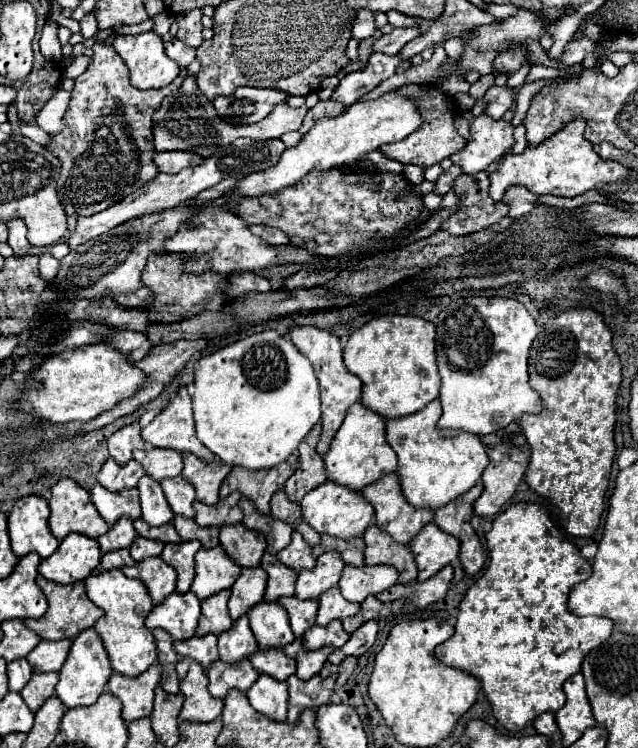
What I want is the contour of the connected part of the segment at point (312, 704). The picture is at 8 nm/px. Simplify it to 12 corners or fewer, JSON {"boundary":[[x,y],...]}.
{"boundary":[[288,677],[288,721],[294,725],[304,709],[330,703],[332,677],[306,681]]}

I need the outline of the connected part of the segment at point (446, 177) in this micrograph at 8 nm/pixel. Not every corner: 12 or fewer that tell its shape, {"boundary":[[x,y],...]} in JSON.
{"boundary":[[452,165],[436,179],[434,193],[448,193],[462,169]]}

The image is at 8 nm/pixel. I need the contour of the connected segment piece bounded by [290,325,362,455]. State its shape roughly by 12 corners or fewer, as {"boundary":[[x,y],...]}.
{"boundary":[[290,327],[316,371],[326,455],[362,383],[342,361],[340,339],[318,327]]}

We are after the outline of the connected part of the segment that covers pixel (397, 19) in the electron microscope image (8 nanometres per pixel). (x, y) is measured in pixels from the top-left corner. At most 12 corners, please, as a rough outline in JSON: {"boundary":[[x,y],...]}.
{"boundary":[[388,11],[392,27],[418,25],[416,17],[408,17],[398,11]]}

